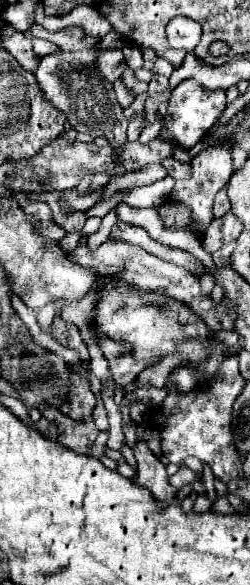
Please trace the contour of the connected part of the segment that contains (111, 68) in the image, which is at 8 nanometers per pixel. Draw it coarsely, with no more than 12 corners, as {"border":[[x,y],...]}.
{"border":[[97,50],[95,68],[109,82],[125,72],[123,52]]}

